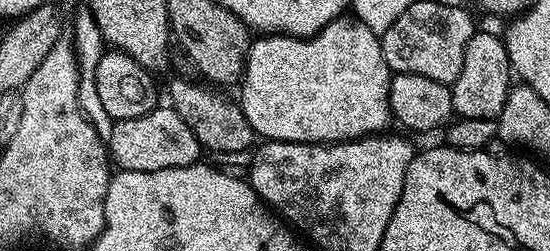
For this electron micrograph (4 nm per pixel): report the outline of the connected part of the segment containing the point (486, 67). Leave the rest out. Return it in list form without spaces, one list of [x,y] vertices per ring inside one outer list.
[[[482,29],[475,30],[464,49],[464,65],[460,65],[460,77],[456,77],[450,87],[454,115],[460,119],[484,117],[497,120],[504,109],[511,86],[512,68],[503,36]]]

